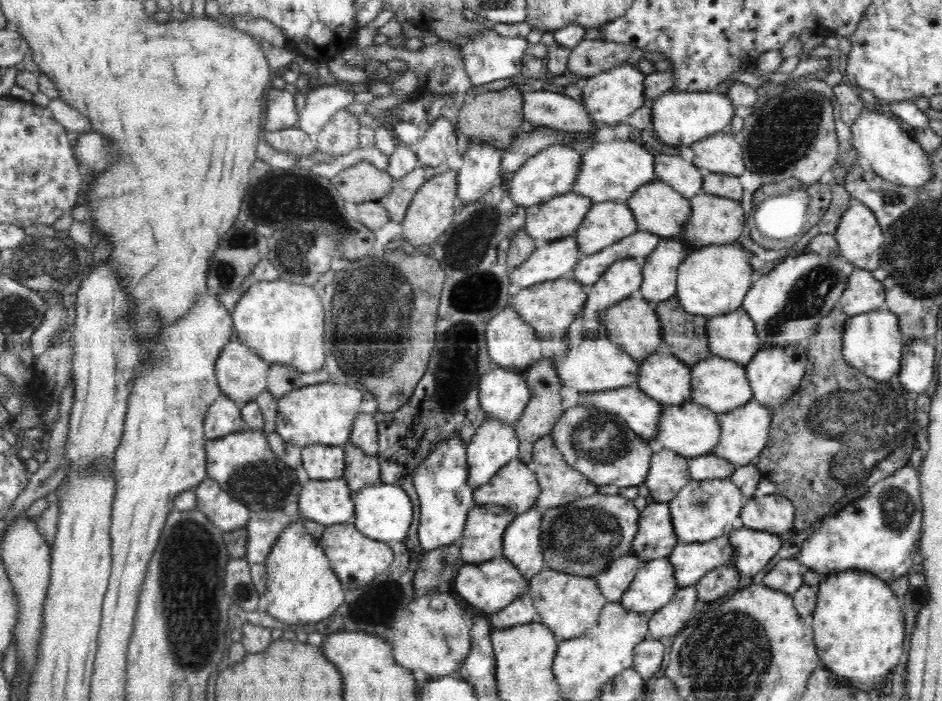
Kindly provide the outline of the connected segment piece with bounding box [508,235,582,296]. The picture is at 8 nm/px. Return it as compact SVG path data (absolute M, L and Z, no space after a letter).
M574 235L547 242L539 248L536 247L523 263L512 268L509 272L508 278L511 282L509 293L511 296L514 296L519 290L527 289L536 283L569 275L581 256L582 254L579 251L578 243Z

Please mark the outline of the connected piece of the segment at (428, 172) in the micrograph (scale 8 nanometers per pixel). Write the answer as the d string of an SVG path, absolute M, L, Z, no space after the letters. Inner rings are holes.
M419 165L412 172L406 174L406 176L397 179L391 191L378 199L388 209L388 215L390 215L392 222L401 224L407 207L410 206L417 190L438 173L440 173L440 169Z

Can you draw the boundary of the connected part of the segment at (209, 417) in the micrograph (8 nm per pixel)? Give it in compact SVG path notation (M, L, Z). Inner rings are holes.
M222 396L210 406L204 420L205 438L218 439L231 433L250 430L241 415L241 405Z

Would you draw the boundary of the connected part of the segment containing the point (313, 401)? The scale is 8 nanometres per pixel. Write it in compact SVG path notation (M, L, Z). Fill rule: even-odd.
M325 382L304 386L278 400L275 433L299 447L347 443L362 400L362 394L346 384Z

